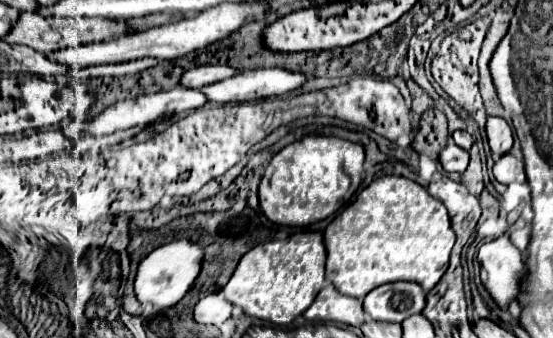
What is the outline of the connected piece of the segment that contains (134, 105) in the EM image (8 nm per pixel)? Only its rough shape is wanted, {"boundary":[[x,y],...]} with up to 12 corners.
{"boundary":[[175,87],[117,101],[85,121],[87,135],[109,135],[197,109],[197,89]]}

